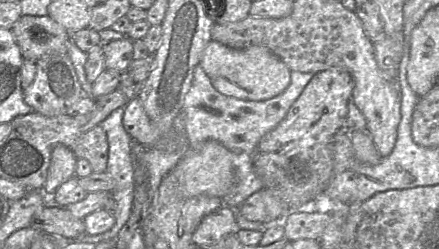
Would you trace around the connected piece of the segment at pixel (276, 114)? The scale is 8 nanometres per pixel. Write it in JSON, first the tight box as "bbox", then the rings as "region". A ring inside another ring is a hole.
{"bbox":[180,66,315,210],"region":[[[200,66],[195,68],[192,86],[185,95],[180,115],[184,123],[185,137],[191,148],[207,140],[215,140],[232,153],[235,186],[222,199],[223,204],[236,210],[250,195],[264,187],[253,166],[255,149],[260,140],[285,118],[315,74],[291,71],[290,84],[281,94],[267,100],[249,101],[221,94],[213,87],[204,70]]]}

